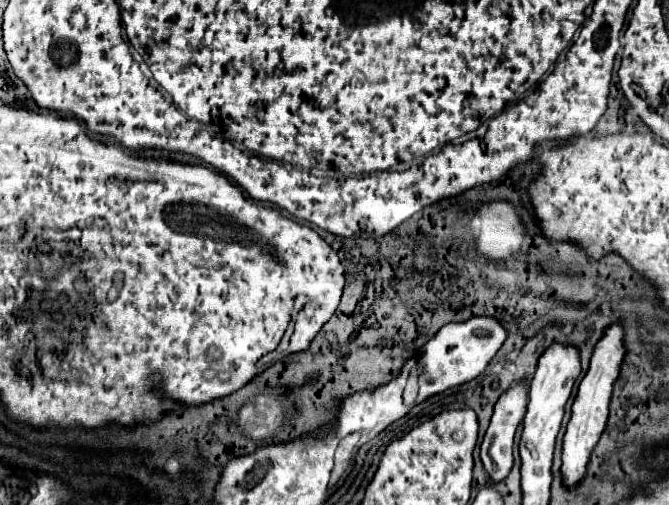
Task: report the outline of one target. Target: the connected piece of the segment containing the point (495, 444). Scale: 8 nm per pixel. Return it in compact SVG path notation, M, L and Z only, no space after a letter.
M521 378L515 386L511 386L509 390L505 390L497 404L495 404L495 412L493 412L493 418L491 418L491 424L485 432L485 438L481 442L481 460L483 460L483 466L487 470L487 474L493 478L493 482L499 482L503 480L511 466L513 466L513 456L511 456L511 448L513 448L513 438L515 438L515 432L517 432L517 426L523 422L523 416L527 412L527 384L529 384L529 378Z

